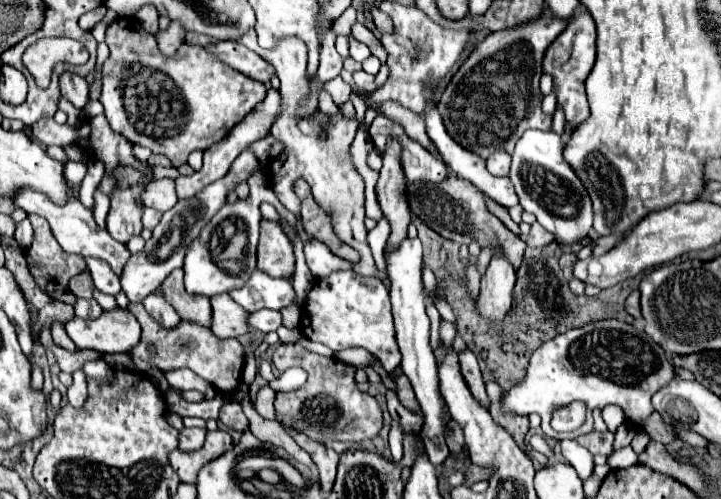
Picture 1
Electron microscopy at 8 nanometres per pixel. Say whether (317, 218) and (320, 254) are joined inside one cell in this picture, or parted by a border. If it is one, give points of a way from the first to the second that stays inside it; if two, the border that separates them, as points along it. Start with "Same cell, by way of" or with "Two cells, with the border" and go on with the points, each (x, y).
Two cells, with the border (310, 237), (324, 242), (333, 254), (348, 260), (352, 265)

